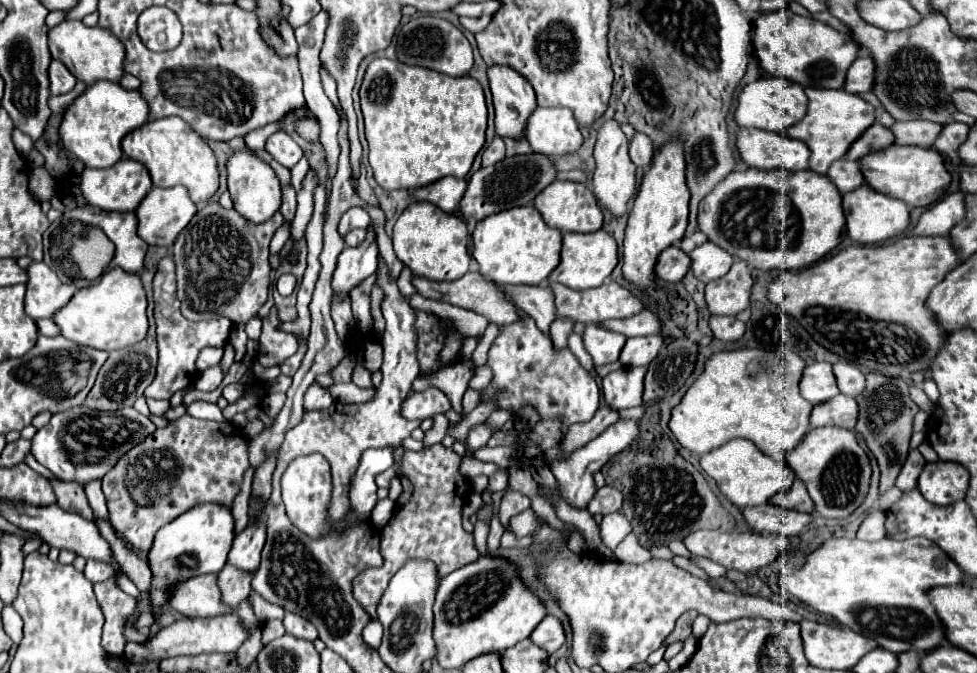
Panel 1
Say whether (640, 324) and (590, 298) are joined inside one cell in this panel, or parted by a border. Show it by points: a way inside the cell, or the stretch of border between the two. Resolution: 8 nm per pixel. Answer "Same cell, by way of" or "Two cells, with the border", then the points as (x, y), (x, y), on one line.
Two cells, with the border (598, 324), (609, 319), (628, 319), (644, 310)

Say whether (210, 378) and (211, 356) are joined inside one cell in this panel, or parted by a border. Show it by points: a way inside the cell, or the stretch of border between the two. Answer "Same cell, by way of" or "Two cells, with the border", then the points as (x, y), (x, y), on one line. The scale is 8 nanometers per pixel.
Two cells, with the border (198, 372), (204, 371), (205, 369), (211, 367), (216, 367), (218, 364), (220, 364)

